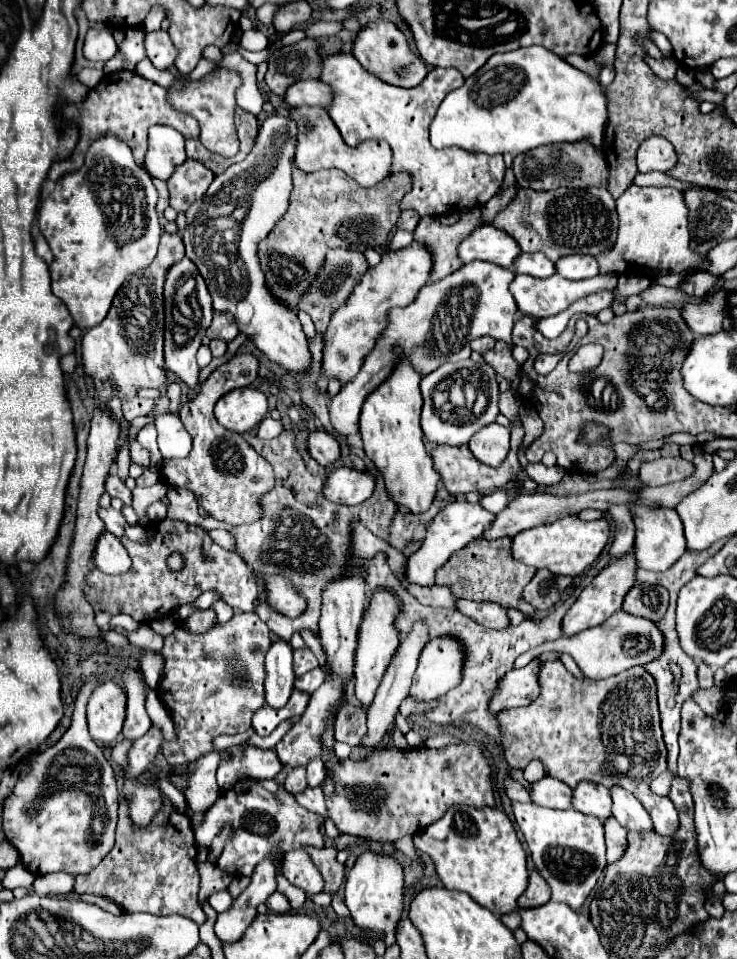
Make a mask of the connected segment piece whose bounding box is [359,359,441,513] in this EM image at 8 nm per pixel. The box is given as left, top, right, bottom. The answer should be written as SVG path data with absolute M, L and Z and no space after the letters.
M403 359L391 377L381 383L367 399L361 409L359 433L363 437L363 449L367 457L375 463L377 471L385 479L385 489L389 499L407 509L409 513L423 513L431 507L441 483L439 473L433 469L433 459L425 451L425 439L421 431L421 391L419 373Z

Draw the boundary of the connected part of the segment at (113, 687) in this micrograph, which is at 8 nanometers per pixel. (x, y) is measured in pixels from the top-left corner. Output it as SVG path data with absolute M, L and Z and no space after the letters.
M105 681L95 687L87 703L87 721L95 741L111 743L119 737L125 721L125 693L117 683Z

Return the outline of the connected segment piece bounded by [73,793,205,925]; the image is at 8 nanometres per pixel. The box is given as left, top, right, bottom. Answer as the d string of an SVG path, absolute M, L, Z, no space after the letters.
M161 793L161 809L149 829L133 829L129 821L129 805L119 803L119 823L115 847L87 875L75 877L75 893L91 893L117 903L123 911L149 911L157 915L183 915L203 925L205 911L199 903L199 873L197 873L197 845L191 829L191 819L175 809L171 799Z

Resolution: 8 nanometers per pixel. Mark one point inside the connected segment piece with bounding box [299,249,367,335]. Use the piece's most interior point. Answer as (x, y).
(343, 269)

